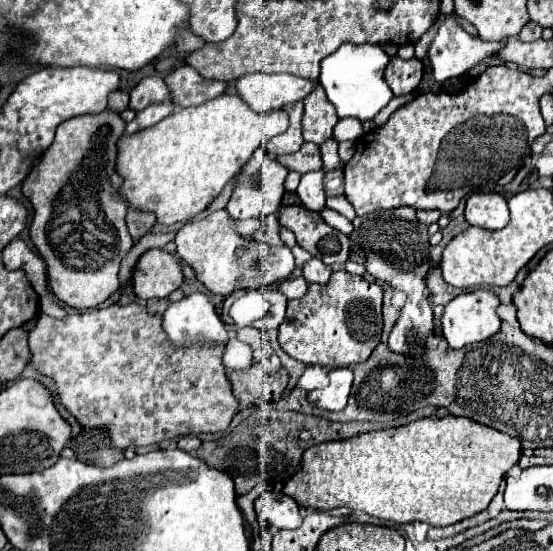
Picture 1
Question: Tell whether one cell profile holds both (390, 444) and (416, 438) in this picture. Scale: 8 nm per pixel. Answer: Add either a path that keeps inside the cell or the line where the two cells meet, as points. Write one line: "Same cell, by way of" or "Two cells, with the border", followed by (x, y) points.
Same cell, by way of (401, 450)

